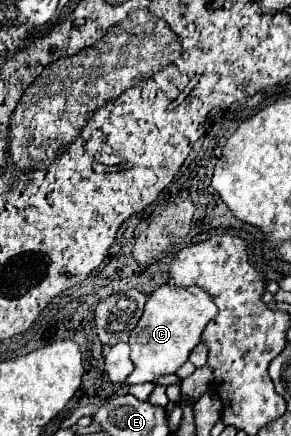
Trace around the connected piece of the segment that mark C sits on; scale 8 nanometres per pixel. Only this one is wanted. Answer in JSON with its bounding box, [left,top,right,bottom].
[127,285,217,383]

